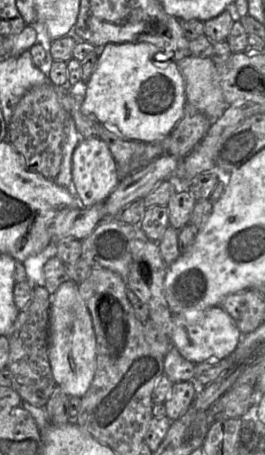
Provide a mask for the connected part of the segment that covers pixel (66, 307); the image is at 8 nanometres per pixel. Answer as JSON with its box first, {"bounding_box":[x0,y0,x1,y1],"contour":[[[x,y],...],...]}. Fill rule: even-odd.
{"bounding_box":[48,280,96,396],"contour":[[[72,280],[62,283],[51,299],[48,356],[56,385],[69,396],[84,396],[96,370],[96,335],[78,284]]]}

